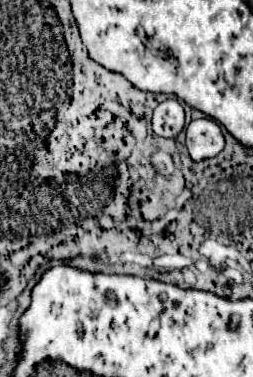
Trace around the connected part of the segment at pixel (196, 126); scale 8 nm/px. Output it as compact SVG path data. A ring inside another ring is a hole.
M202 118L192 121L185 129L188 152L192 161L204 161L216 157L224 149L222 129L216 121Z

